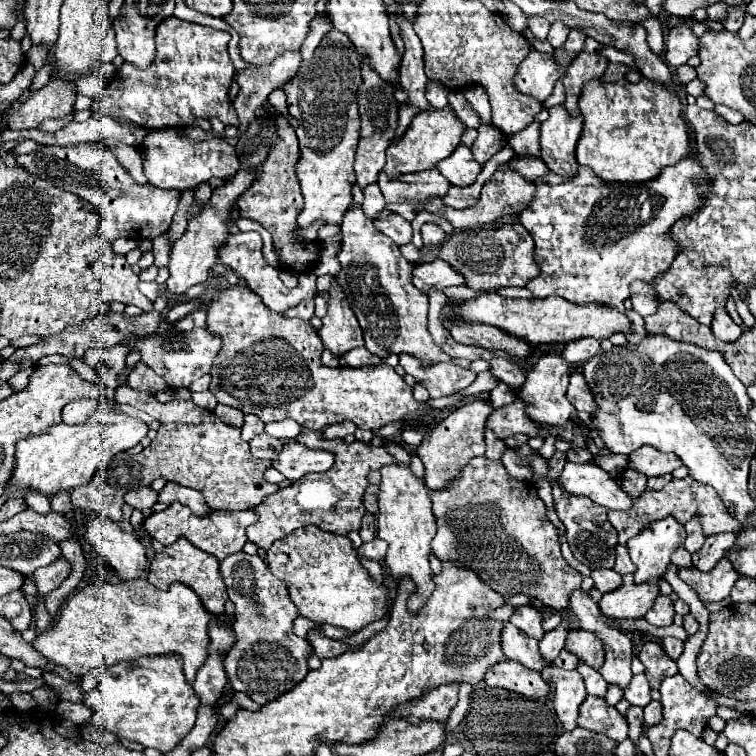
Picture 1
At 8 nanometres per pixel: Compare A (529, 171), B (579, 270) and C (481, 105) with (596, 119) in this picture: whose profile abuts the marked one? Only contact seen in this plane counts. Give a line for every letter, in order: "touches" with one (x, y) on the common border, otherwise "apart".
A: apart
B: touches (632, 182)
C: apart

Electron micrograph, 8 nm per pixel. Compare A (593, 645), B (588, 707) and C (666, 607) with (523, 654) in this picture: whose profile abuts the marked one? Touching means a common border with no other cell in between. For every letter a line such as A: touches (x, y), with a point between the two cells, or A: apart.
A: apart
B: apart
C: apart

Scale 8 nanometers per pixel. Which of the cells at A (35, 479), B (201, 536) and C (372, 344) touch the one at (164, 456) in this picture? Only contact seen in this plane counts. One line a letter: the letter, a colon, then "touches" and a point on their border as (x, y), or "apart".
A: touches (96, 470)
B: touches (232, 510)
C: apart

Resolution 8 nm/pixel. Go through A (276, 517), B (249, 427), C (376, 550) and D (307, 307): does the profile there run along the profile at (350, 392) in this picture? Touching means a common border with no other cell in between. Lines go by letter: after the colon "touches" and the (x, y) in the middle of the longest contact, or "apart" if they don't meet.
A: touches (311, 429)
B: touches (257, 416)
C: apart
D: touches (295, 317)

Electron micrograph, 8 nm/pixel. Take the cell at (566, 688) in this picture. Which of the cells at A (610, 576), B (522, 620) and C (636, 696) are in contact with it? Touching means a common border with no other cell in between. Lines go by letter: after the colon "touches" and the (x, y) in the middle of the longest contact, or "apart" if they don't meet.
A: apart
B: apart
C: apart

